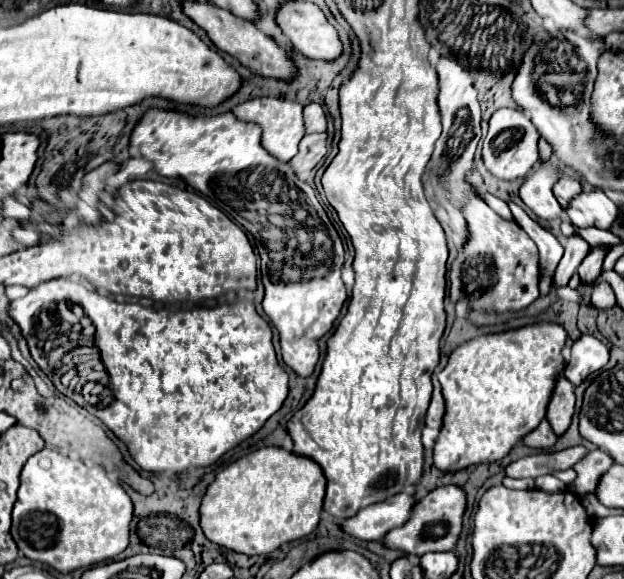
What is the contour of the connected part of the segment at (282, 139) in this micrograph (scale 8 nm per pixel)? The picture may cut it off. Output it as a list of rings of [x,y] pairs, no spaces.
[[[252,98],[234,106],[232,112],[244,122],[256,122],[262,126],[262,148],[280,162],[290,160],[298,152],[298,142],[304,136],[302,106],[298,102],[280,100],[280,98]]]

